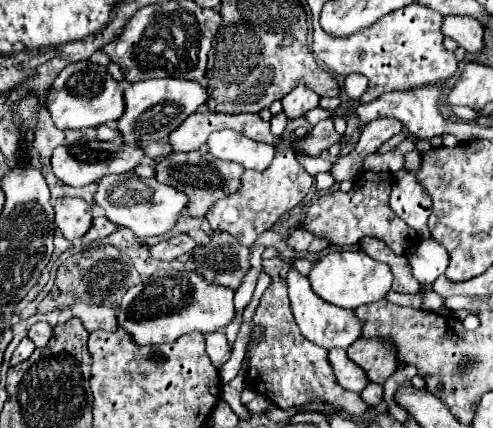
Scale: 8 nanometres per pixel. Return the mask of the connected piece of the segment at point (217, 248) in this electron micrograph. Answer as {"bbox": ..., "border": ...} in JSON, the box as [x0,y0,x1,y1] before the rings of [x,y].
{"bbox":[188,232,250,290],"border":[[[214,232],[210,242],[196,246],[188,260],[194,264],[194,272],[200,272],[200,276],[204,276],[210,284],[238,290],[246,272],[250,270],[250,248],[242,246],[234,236],[228,236],[228,232]]]}

